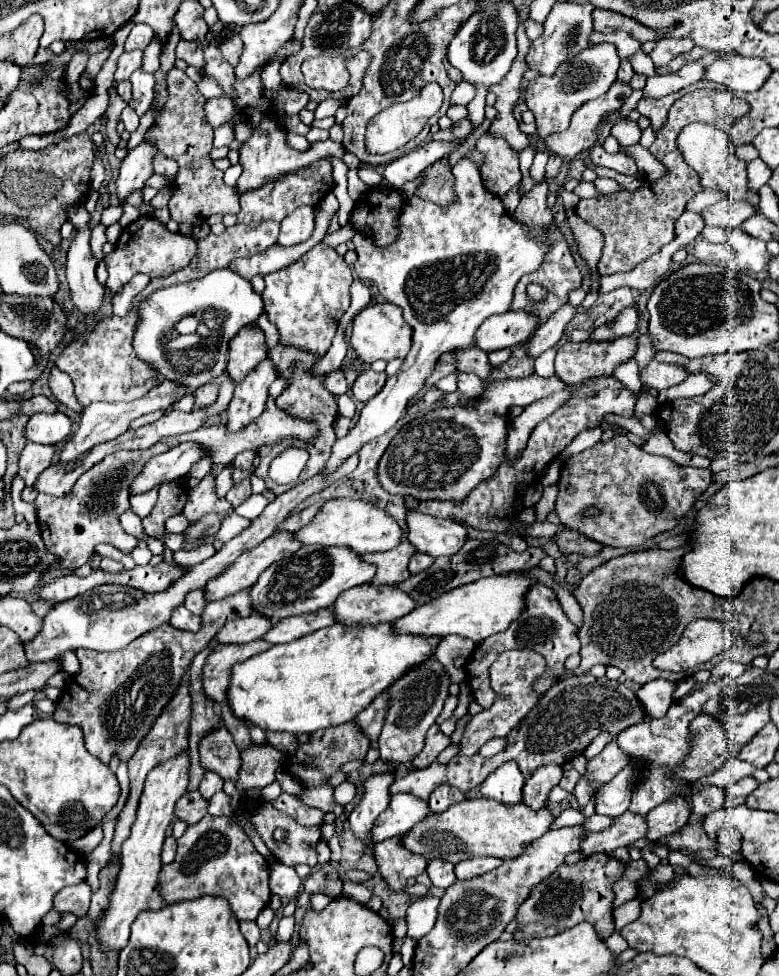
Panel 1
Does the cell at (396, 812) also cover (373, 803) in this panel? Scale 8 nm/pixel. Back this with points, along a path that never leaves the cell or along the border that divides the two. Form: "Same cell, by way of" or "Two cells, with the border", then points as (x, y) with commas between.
Two cells, with the border (373, 843), (371, 837), (372, 828), (378, 816), (390, 805), (391, 795)

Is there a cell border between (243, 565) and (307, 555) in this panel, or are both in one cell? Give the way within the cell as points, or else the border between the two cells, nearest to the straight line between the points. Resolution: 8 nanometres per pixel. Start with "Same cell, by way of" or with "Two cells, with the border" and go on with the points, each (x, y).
Two cells, with the border (253, 586), (264, 570), (267, 570), (274, 562), (292, 556), (294, 552), (301, 548), (301, 545)

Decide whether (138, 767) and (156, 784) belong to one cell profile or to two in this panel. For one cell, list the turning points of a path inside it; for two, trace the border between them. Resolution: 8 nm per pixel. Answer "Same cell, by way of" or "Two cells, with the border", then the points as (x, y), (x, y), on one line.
Two cells, with the border (120, 855), (124, 840), (128, 839), (132, 824), (136, 821), (139, 799), (142, 795), (147, 775), (159, 763), (167, 762), (188, 749)

